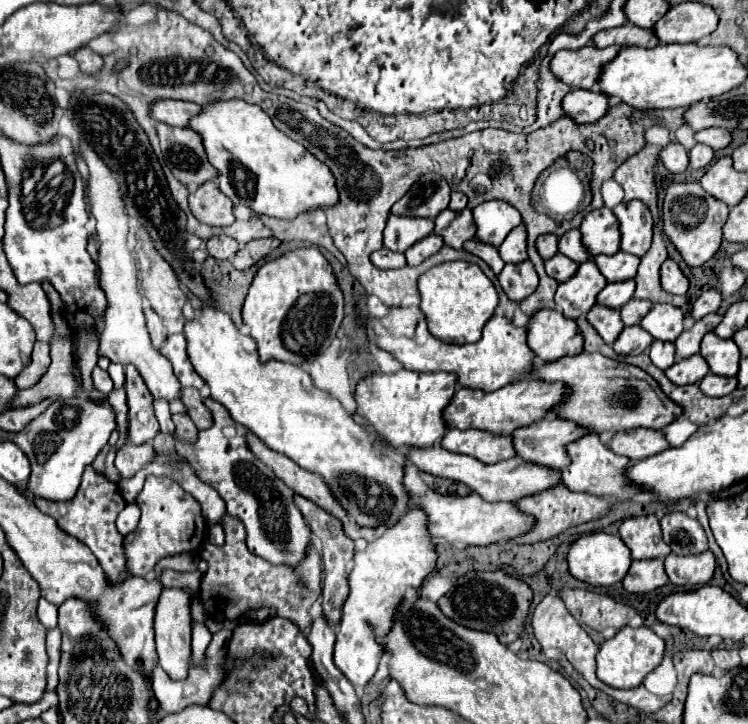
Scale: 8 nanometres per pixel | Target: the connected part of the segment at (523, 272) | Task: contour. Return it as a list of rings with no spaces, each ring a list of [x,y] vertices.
[[[530,261],[516,263],[516,265],[512,265],[512,263],[504,265],[502,273],[498,275],[498,281],[500,281],[504,293],[508,295],[508,299],[516,301],[516,303],[520,303],[528,295],[532,295],[538,287],[538,275]]]

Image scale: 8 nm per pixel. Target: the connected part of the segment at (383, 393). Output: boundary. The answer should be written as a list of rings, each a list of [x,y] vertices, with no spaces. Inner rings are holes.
[[[372,373],[356,385],[356,413],[364,419],[366,427],[382,435],[392,447],[432,447],[444,437],[446,425],[442,411],[456,393],[456,375],[452,373]]]

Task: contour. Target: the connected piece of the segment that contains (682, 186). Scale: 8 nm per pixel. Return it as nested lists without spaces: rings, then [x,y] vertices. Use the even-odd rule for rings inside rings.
[[[672,183],[666,189],[666,197],[662,203],[662,231],[676,247],[676,251],[682,255],[688,267],[700,267],[720,249],[722,227],[728,219],[728,213],[730,209],[712,195],[708,195],[700,187],[700,183]]]

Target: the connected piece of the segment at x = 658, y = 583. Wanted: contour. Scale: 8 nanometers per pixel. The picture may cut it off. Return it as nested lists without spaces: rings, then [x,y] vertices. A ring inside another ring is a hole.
[[[644,559],[644,561],[632,563],[622,585],[624,585],[626,593],[650,593],[650,591],[662,587],[666,581],[668,581],[668,575],[664,571],[664,561],[662,559]]]

